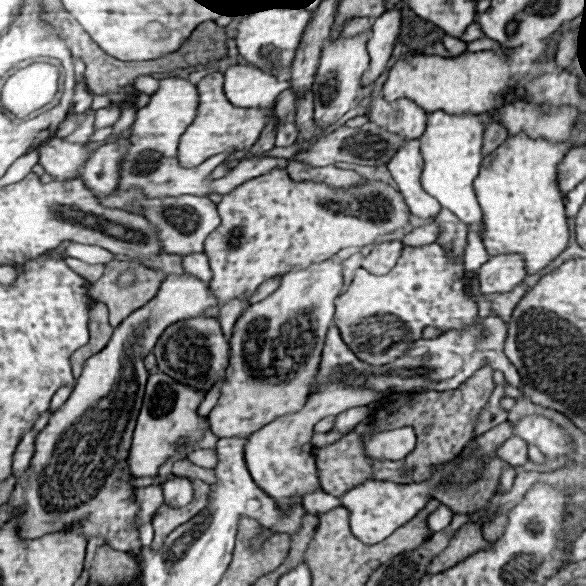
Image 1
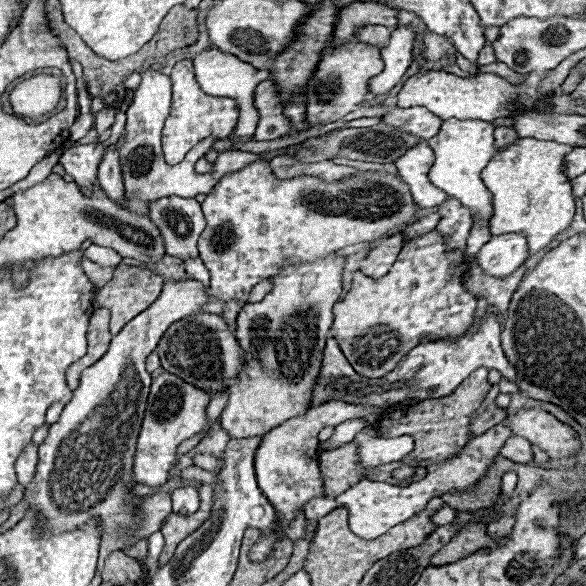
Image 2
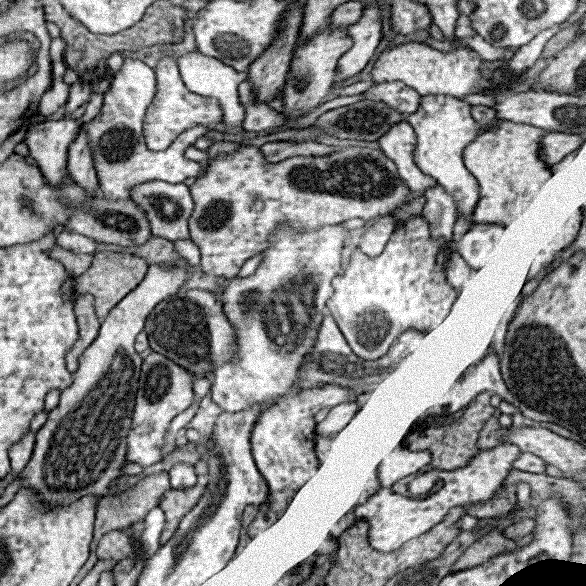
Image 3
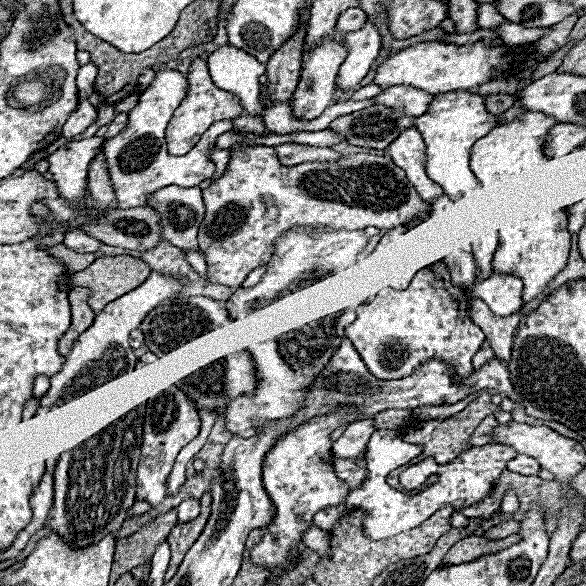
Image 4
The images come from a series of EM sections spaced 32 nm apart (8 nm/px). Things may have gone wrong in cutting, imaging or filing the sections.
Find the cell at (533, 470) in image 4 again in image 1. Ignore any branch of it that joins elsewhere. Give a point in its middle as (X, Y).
(514, 452)

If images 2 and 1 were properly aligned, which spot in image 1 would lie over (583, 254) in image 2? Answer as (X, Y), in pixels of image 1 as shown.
(579, 278)

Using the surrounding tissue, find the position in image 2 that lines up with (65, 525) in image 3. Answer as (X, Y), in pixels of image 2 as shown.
(74, 543)

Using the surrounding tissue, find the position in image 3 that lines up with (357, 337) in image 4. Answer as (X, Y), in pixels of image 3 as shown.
(336, 313)

